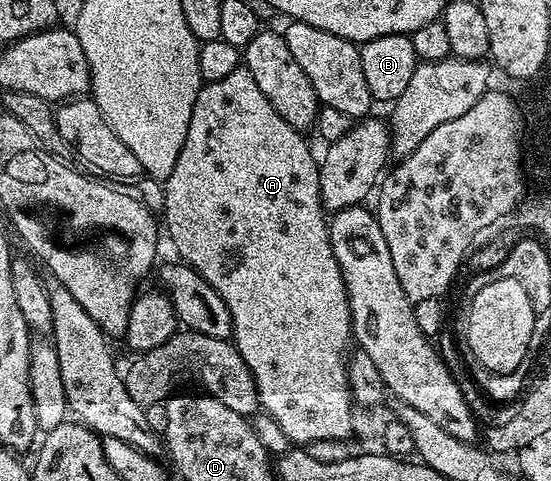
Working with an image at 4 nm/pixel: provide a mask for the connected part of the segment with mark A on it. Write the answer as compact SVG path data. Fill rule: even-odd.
M239 66L236 70L232 70L232 74L225 75L219 80L212 80L203 83L200 94L196 98L196 106L192 106L192 122L188 122L188 134L184 138L184 146L180 146L180 158L176 158L176 166L172 166L172 174L164 182L166 197L164 198L164 206L162 212L166 216L166 224L164 220L164 232L170 235L170 240L174 243L174 248L179 252L182 263L191 266L202 276L208 286L216 290L220 298L224 300L224 304L228 306L228 313L231 315L233 330L232 343L238 348L238 352L244 362L247 363L248 370L251 371L252 378L255 379L256 390L258 391L258 403L261 409L267 412L272 419L278 423L278 428L284 435L290 439L289 443L294 446L314 446L310 444L318 444L321 440L346 440L350 436L350 431L354 428L354 410L356 404L352 399L350 392L350 375L346 372L346 362L348 353L352 348L352 329L350 326L350 307L348 306L348 294L344 286L344 278L340 274L340 266L336 262L336 254L332 254L332 242L330 241L330 225L328 223L327 213L322 207L322 187L320 186L320 178L318 177L319 161L316 156L310 153L310 144L305 140L303 133L297 128L288 126L288 122L284 122L284 118L280 118L280 114L276 114L276 110L272 106L272 102L268 102L268 98L264 98L264 94L260 91L260 86L256 86L256 78L252 78L252 74L244 66Z

